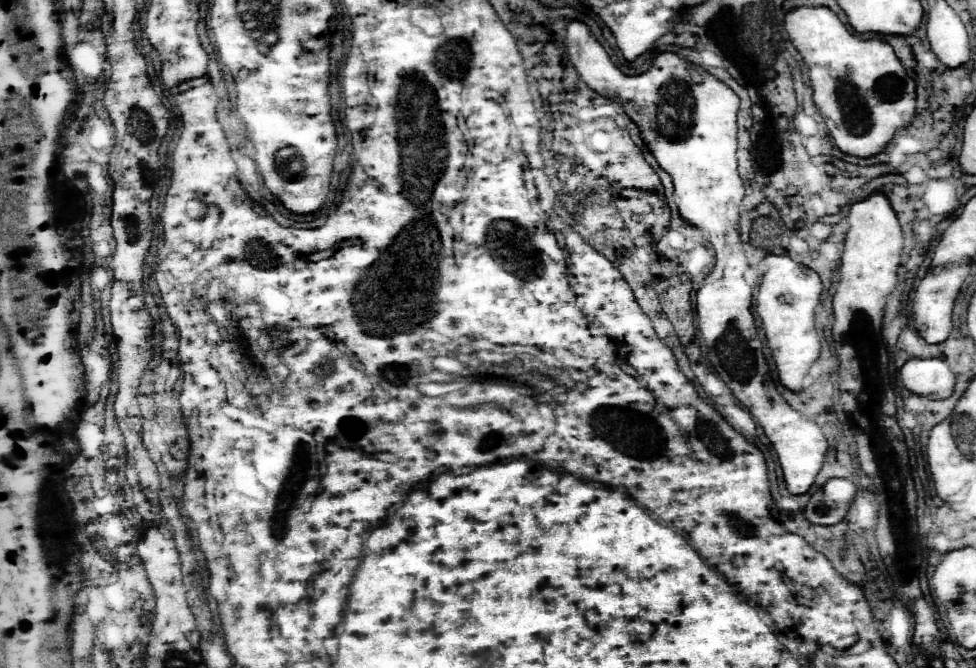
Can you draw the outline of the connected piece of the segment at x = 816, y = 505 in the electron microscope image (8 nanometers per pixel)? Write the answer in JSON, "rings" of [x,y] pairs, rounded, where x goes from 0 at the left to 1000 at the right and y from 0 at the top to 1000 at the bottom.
{"rings":[[[850,717],[842,726],[842,735],[834,738],[824,762],[830,783],[857,786],[861,783],[877,741],[877,726],[869,717]]]}

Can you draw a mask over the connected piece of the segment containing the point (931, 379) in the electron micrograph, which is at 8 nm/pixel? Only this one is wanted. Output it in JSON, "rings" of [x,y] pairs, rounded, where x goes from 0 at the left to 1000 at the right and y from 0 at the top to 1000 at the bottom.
{"rings":[[[932,537],[922,552],[930,585],[951,597],[969,597],[977,588],[977,558],[965,537]]]}

